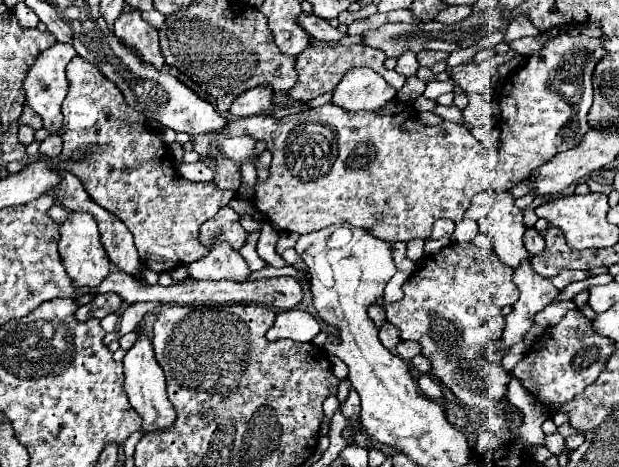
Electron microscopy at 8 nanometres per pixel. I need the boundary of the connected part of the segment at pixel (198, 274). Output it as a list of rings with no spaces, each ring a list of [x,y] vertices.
[[[216,242],[210,248],[210,254],[196,264],[188,266],[194,280],[234,280],[244,282],[250,274],[246,260],[224,242]]]

